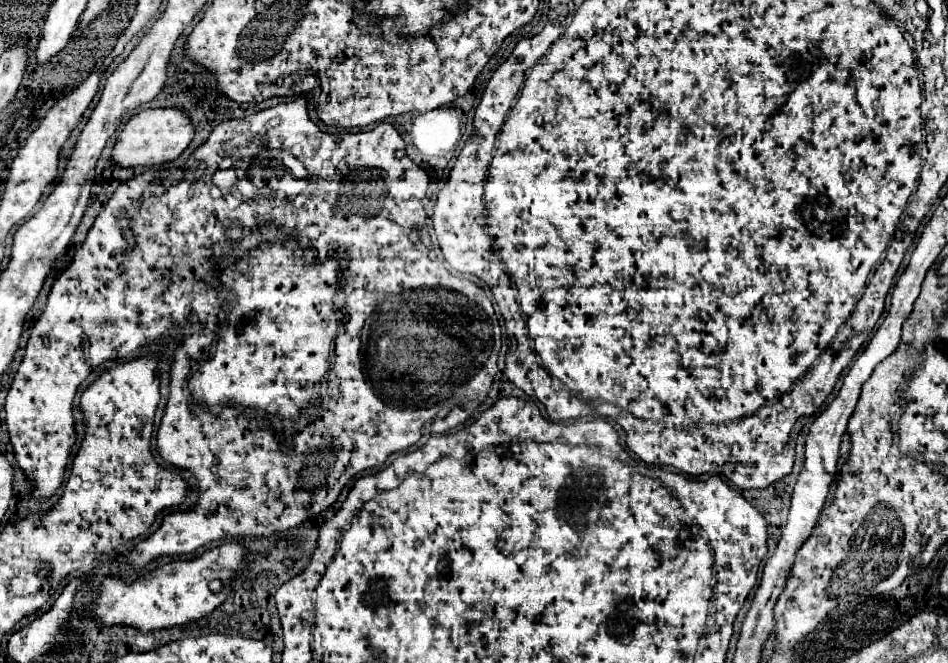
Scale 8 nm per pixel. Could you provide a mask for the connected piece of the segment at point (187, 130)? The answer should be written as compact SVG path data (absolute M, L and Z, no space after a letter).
M171 106L171 108L149 108L133 116L125 128L119 134L119 140L113 148L113 162L123 168L135 168L135 166L157 166L163 162L169 162L177 158L193 140L195 126L191 118L185 114L185 110Z

